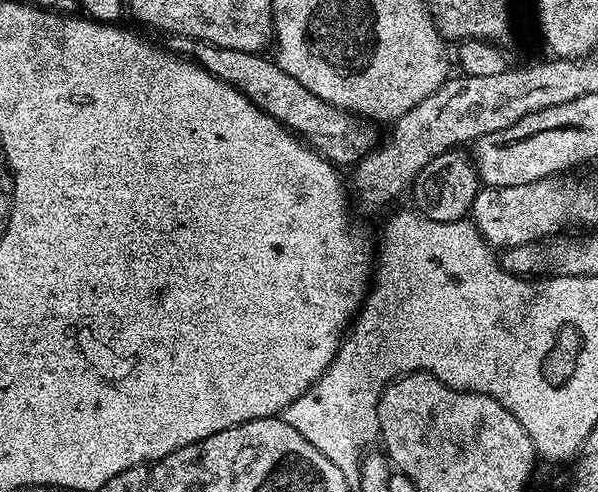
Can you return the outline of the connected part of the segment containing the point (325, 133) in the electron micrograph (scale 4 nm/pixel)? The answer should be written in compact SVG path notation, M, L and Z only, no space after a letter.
M170 36L168 41L169 52L190 61L196 61L208 73L240 91L251 104L259 107L285 128L297 134L300 140L308 143L316 153L321 157L326 157L334 165L356 166L361 158L377 148L378 126L374 122L319 99L319 95L307 91L307 87L303 87L299 79L291 79L287 71L277 66L276 60L269 58L268 61L268 56L260 53L231 51L231 47L215 47L211 43L196 41L193 37Z

